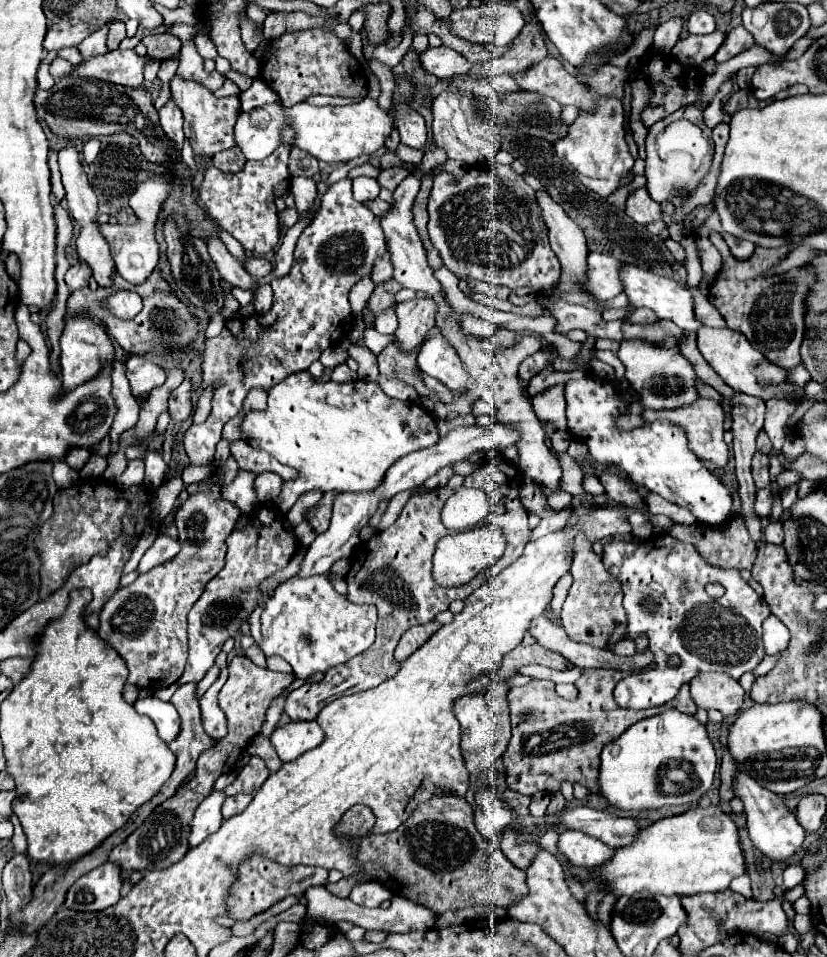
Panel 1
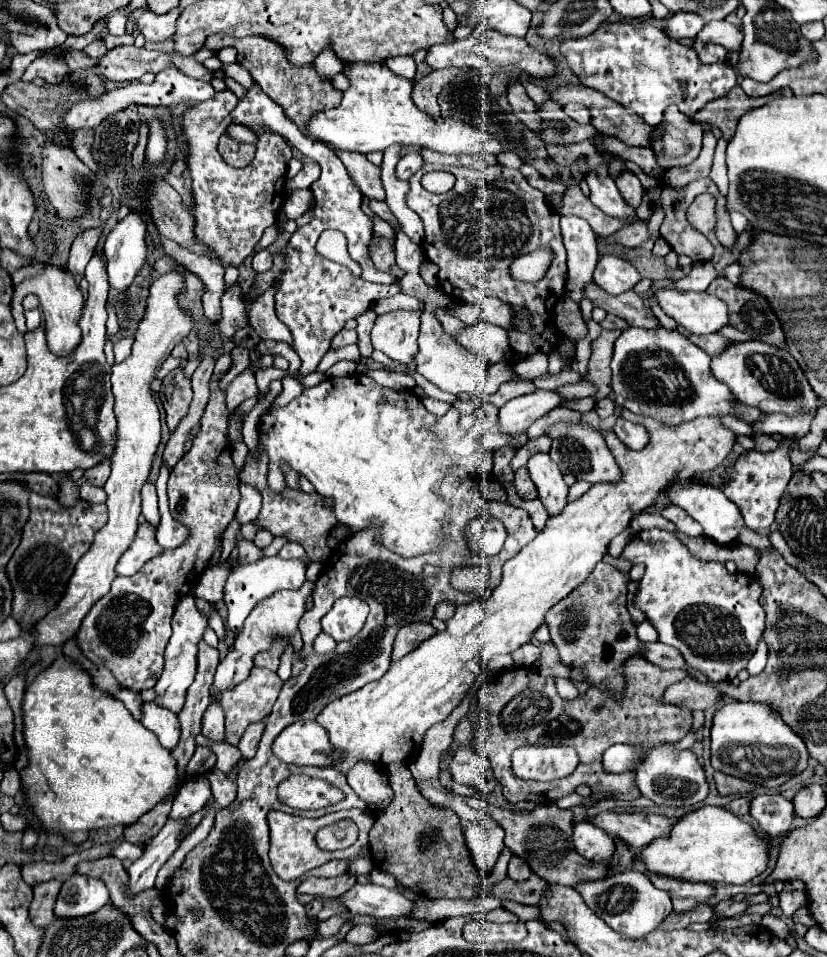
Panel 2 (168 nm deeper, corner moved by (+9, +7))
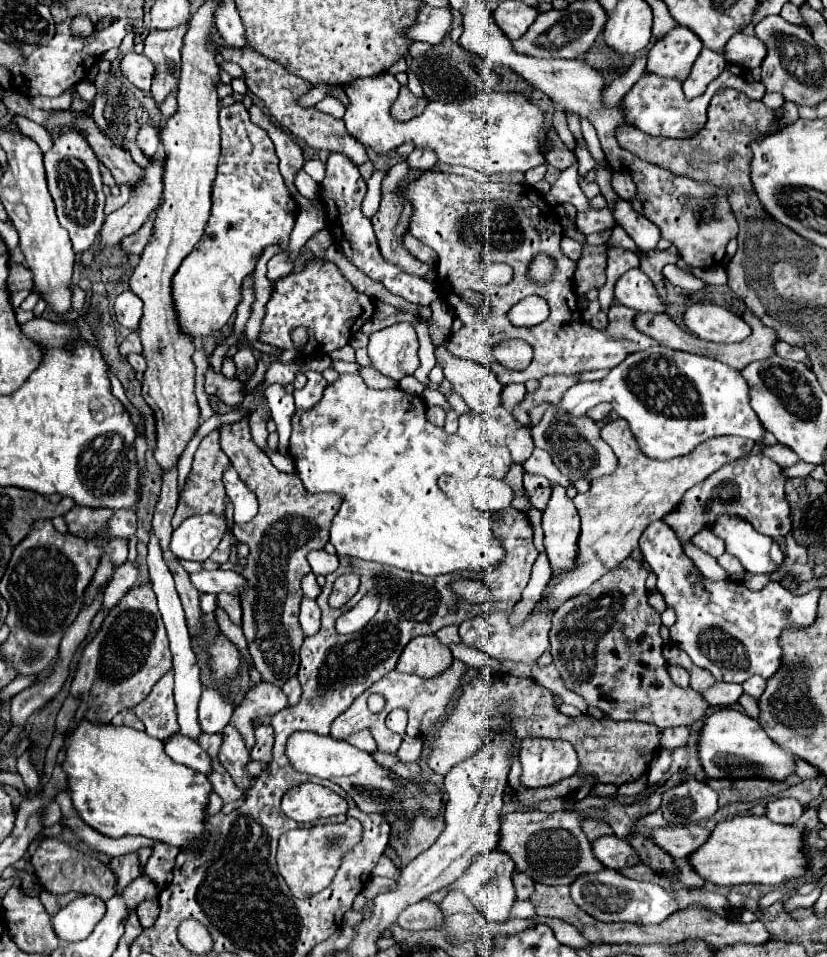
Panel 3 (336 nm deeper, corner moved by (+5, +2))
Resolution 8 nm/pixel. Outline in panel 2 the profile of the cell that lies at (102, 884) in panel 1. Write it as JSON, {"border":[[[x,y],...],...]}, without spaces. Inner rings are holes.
{"border":[[[74,874],[64,882],[54,906],[54,914],[56,918],[90,916],[108,902],[108,890],[100,880]]]}

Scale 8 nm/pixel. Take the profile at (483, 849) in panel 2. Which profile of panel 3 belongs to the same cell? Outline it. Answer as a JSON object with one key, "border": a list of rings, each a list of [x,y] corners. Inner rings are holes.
{"border":[[[492,849],[484,855],[474,857],[466,873],[454,883],[454,889],[460,889],[474,903],[474,907],[484,913],[484,917],[490,923],[504,923],[510,919],[510,907],[516,899],[514,885],[512,885],[512,871],[514,871],[514,865],[508,853],[500,849]]]}

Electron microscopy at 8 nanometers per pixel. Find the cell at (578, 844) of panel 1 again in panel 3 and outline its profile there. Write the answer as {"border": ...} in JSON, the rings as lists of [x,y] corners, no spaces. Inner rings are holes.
{"border":[[[616,835],[594,839],[592,853],[600,863],[604,863],[610,869],[622,869],[622,867],[628,867],[640,861],[632,845],[628,841],[620,841]]]}

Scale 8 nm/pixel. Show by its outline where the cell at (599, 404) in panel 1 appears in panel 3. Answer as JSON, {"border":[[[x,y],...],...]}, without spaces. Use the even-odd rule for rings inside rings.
{"border":[[[720,515],[710,531],[724,541],[726,553],[738,557],[748,573],[774,571],[784,559],[784,553],[774,539],[756,533],[748,521],[742,521],[736,515]]]}

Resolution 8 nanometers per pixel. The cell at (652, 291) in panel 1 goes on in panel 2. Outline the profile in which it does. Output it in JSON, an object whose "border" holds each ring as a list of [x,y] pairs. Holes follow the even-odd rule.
{"border":[[[658,290],[654,296],[662,310],[690,334],[712,334],[730,324],[726,304],[708,292]]]}

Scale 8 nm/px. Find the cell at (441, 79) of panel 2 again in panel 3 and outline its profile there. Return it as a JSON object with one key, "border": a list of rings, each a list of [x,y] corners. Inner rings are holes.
{"border":[[[408,87],[400,89],[400,95],[396,99],[396,105],[392,107],[392,113],[396,113],[396,117],[400,119],[412,119],[416,115],[420,115],[426,107],[428,107],[428,97],[416,97]]]}

